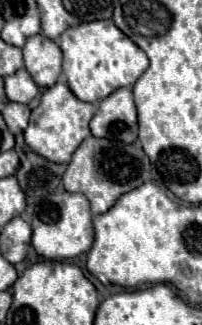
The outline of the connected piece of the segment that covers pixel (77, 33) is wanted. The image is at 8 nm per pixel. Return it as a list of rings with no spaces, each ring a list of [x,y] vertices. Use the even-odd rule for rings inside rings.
[[[111,19],[81,23],[67,29],[59,39],[59,47],[63,51],[63,75],[69,89],[75,97],[89,103],[105,99],[115,89],[131,87],[149,67],[147,55],[121,33]]]

